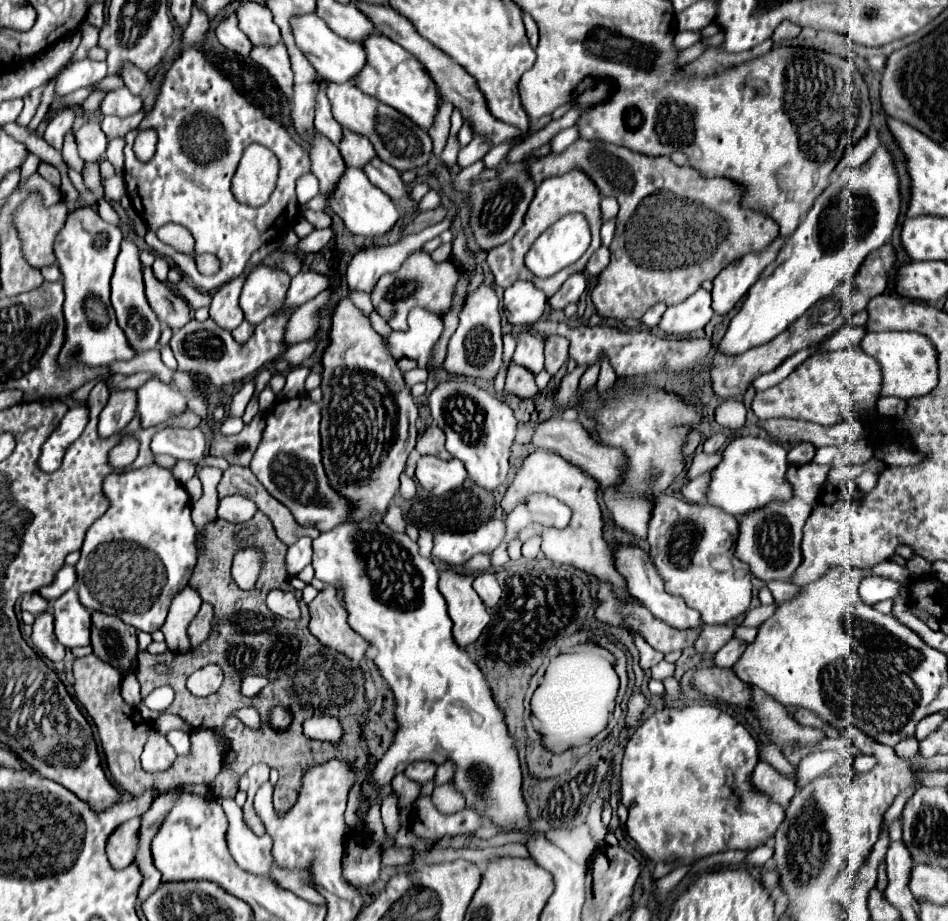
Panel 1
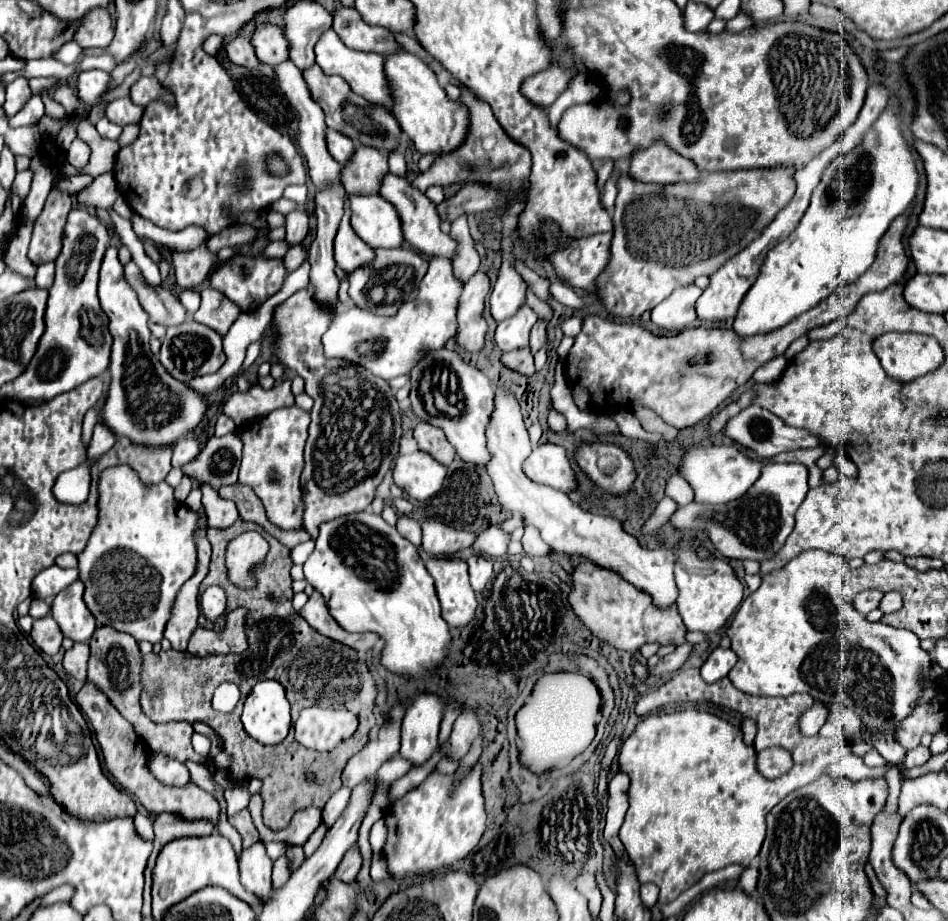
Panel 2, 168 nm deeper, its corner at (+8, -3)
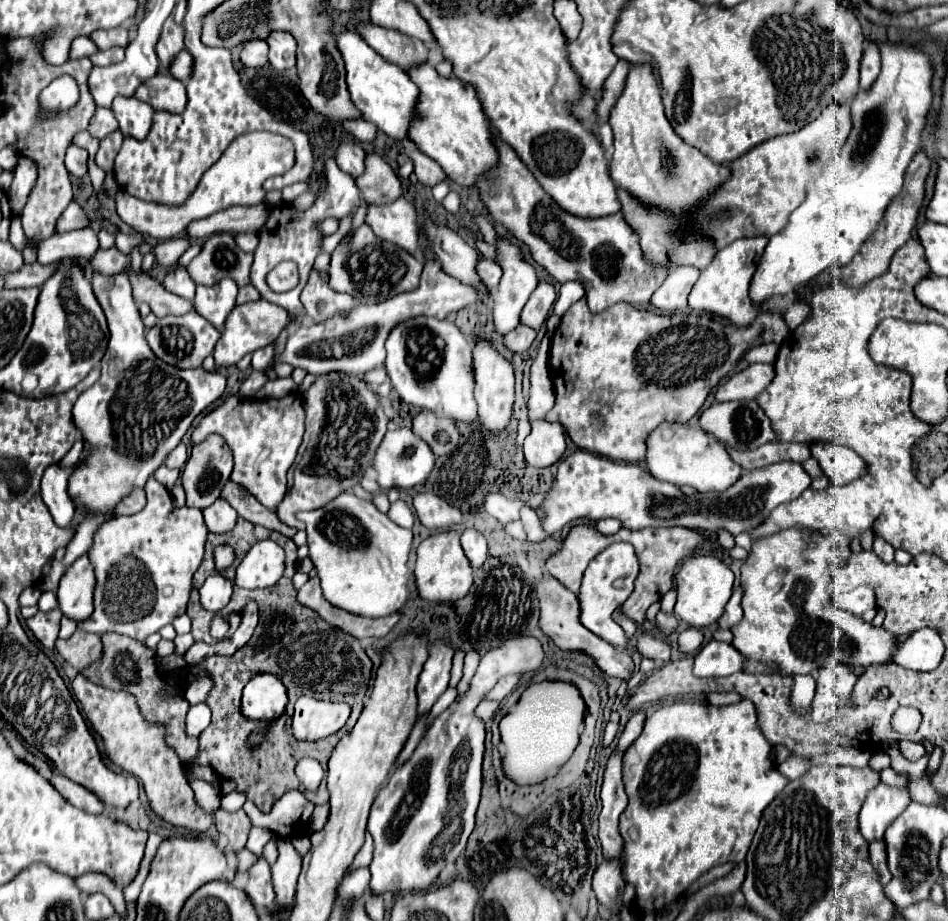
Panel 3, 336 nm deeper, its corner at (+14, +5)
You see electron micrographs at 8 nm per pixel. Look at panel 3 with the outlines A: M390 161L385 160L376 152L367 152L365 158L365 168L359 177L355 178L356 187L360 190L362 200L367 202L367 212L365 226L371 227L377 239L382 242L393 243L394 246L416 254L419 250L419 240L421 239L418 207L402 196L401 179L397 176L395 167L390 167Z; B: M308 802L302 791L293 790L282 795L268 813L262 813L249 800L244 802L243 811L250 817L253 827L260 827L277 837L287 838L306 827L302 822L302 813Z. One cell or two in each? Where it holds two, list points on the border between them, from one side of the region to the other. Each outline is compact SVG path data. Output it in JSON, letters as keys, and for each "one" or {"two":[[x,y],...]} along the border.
{"A":{"two":[[401,196],[389,202],[367,203]]},"B":"one"}

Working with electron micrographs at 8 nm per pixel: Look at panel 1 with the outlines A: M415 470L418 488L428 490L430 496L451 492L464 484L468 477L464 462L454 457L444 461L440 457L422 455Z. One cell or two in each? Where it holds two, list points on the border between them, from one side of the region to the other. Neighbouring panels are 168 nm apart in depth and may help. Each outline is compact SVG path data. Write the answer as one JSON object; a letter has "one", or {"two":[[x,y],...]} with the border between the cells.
{"A":"one"}

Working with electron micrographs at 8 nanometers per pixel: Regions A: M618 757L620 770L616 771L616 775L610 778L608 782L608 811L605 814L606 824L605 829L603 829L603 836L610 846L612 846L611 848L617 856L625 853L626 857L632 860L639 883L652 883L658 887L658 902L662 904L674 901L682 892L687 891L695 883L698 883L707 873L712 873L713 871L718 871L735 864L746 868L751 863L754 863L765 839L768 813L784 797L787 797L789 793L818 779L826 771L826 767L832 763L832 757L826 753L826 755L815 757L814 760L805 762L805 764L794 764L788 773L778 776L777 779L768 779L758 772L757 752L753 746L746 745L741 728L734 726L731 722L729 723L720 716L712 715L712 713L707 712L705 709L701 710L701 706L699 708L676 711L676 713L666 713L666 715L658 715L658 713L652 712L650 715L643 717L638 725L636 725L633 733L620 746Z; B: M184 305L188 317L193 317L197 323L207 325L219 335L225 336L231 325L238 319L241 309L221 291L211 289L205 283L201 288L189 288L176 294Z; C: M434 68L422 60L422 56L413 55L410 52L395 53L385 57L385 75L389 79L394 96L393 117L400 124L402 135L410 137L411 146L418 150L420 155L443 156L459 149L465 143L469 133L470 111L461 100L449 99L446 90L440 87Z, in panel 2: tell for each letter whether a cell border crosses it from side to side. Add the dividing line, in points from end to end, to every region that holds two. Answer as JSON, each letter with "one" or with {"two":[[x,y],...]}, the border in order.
{"A":{"two":[[620,770],[630,779],[627,789],[628,807],[618,829],[618,837],[625,852]]},"B":{"two":[[200,289],[200,304],[192,316]]},"C":"one"}

